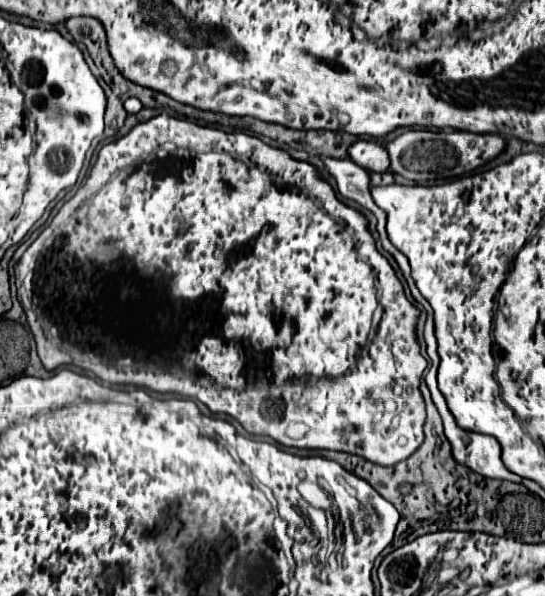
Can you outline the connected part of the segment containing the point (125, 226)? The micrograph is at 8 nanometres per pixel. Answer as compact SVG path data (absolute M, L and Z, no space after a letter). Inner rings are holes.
M162 112L162 115L152 117L150 121L138 123L124 137L100 149L98 161L90 171L85 184L61 207L52 223L38 235L38 239L28 247L26 253L30 253L28 263L32 263L32 296L24 299L22 306L24 310L28 310L36 303L38 309L46 315L46 319L58 327L62 349L68 349L66 352L58 351L58 347L50 347L50 341L44 337L44 331L36 325L30 327L36 339L38 357L44 369L48 371L60 365L72 364L83 369L92 366L95 368L89 369L95 369L97 373L90 372L89 375L96 375L97 379L106 383L132 383L160 393L178 393L184 397L198 399L212 413L226 413L232 419L236 419L250 435L266 435L280 445L296 449L344 451L360 455L378 465L396 465L408 459L424 441L422 429L426 423L426 409L418 385L422 379L422 371L428 363L420 355L420 345L416 339L416 323L420 311L404 297L404 288L395 270L380 255L378 249L374 249L374 239L368 231L368 219L360 211L340 203L334 195L334 189L324 179L320 179L314 165L306 161L296 161L282 149L268 147L260 139L246 135L242 131L226 133L217 128L198 125L187 118L174 118ZM166 141L172 141L176 147L172 151L166 151L166 147L162 147ZM112 265L116 265L114 281L112 277L108 277L108 269L112 269ZM375 335L376 339L371 342L368 353L364 355L364 347ZM384 399L394 399L396 409L392 413L384 413L380 423L372 423L374 413L382 411L382 407L376 405L376 401Z

